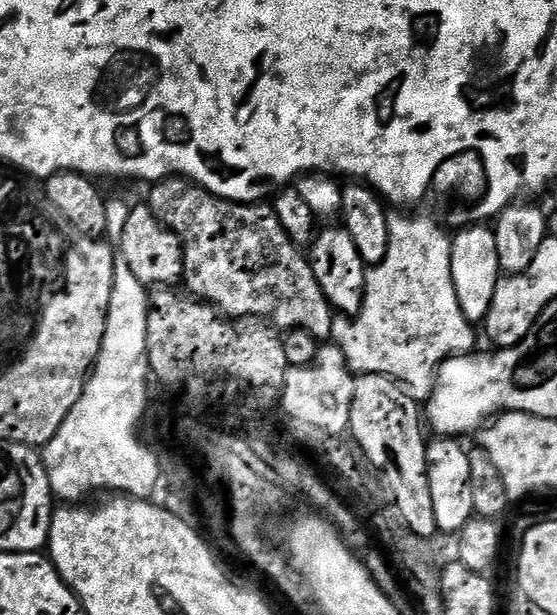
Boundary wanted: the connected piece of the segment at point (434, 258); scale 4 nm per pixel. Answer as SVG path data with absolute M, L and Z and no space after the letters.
M389 215L389 254L367 273L365 302L352 318L336 315L330 339L344 352L347 367L360 376L388 376L402 384L416 401L426 401L435 384L435 373L452 356L466 356L476 351L476 329L461 314L457 290L453 290L451 236L438 219L431 216Z

